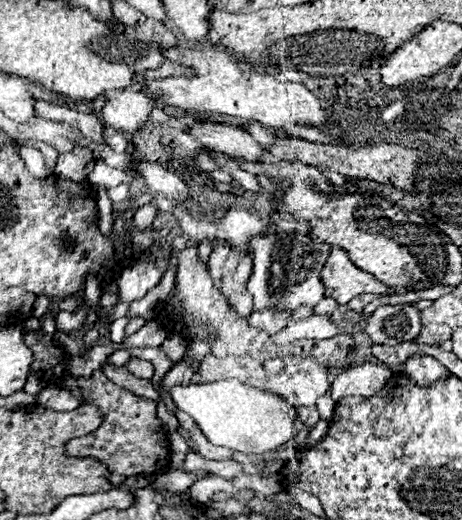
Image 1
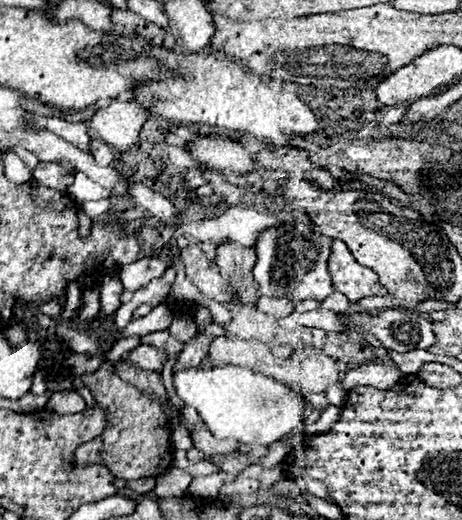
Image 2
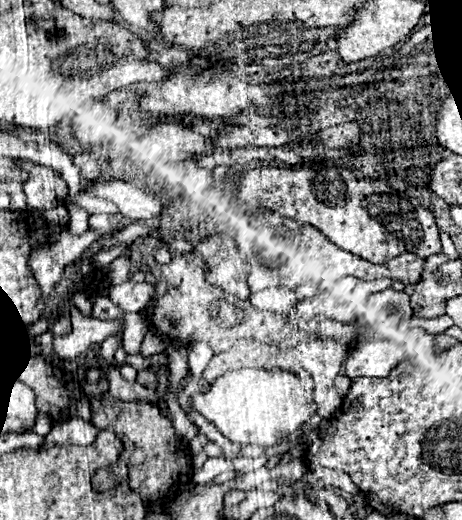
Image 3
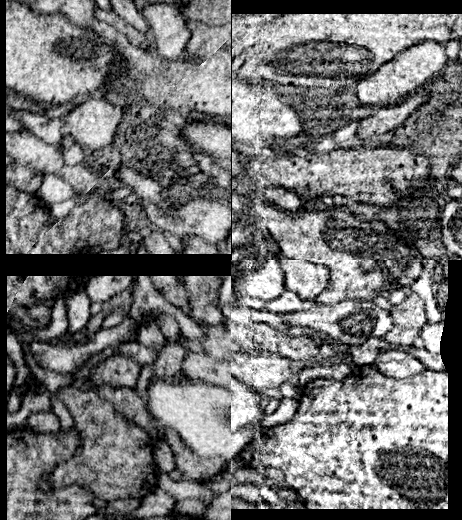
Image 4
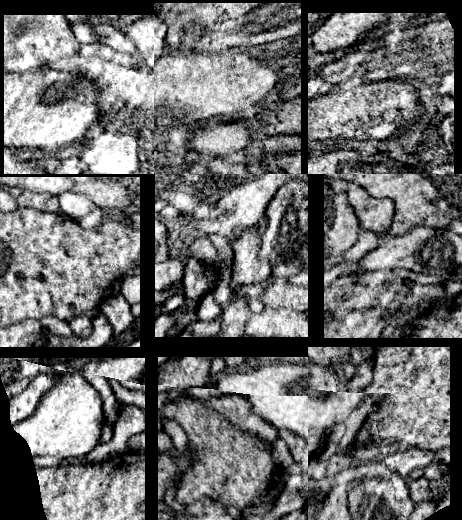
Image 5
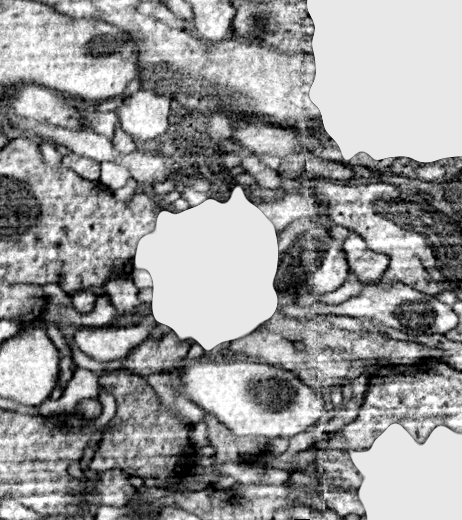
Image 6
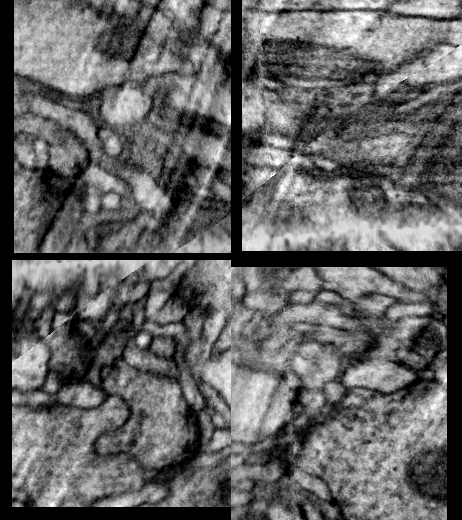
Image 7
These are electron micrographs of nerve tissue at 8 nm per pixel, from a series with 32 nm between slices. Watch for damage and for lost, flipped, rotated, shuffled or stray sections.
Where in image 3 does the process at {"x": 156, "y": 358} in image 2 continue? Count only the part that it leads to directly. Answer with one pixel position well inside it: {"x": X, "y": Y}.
{"x": 147, "y": 378}

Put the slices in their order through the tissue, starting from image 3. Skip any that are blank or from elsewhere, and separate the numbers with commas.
3, 7, 1, 2, 4, 5, 6

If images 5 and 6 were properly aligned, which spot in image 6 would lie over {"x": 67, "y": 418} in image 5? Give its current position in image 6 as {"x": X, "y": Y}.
{"x": 23, "y": 367}

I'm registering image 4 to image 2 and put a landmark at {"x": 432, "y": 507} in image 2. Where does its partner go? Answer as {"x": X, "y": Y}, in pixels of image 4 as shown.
{"x": 385, "y": 501}

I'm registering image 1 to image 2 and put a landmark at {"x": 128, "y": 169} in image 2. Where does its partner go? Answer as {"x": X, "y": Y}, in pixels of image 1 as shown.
{"x": 142, "y": 154}

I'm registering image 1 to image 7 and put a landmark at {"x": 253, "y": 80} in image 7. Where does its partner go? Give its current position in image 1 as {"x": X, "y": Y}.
{"x": 275, "y": 76}

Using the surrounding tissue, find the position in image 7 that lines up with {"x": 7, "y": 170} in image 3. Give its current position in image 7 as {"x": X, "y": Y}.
{"x": 35, "y": 129}

